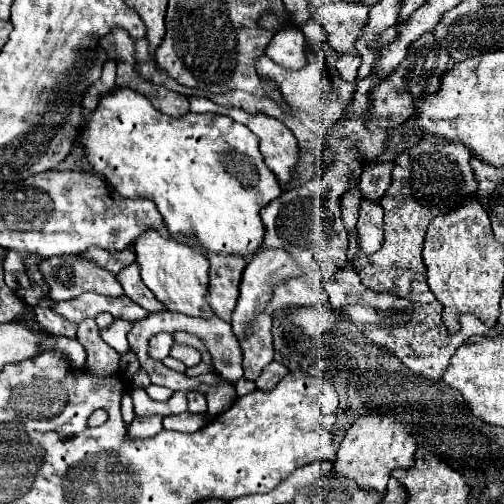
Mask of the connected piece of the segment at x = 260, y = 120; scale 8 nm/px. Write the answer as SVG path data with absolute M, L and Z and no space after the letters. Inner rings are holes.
M191 96L191 112L215 112L215 114L225 114L225 116L231 116L233 120L245 124L257 138L259 138L259 150L265 158L265 164L267 168L281 180L281 182L287 182L291 180L291 174L293 174L293 168L297 164L297 158L299 158L299 148L297 148L297 140L293 136L293 132L277 118L271 118L267 114L249 114L247 110L243 108L227 108L227 106L219 106L215 102L211 102L209 98L203 98L203 96Z

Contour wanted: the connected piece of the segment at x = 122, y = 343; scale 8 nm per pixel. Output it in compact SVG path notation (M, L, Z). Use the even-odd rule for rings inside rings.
M115 320L109 330L103 330L101 332L101 338L105 338L105 342L109 346L113 346L117 352L123 354L127 350L127 332L131 330L131 326L133 326L133 322Z

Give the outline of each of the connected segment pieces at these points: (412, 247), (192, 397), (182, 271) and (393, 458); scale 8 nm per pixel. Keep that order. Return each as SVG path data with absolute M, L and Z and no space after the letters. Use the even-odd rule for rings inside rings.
M423 140L395 158L391 186L381 198L381 208L385 212L385 242L375 254L359 256L353 262L355 272L369 290L389 292L415 304L435 302L433 294L427 288L425 266L421 258L423 240L433 218L455 210L469 198L479 196L475 172L471 168L471 156L471 150L461 144L439 144ZM461 190L473 192L465 194Z
M189 392L187 398L189 398L189 412L199 412L199 414L207 412L207 400L205 400L203 394Z
M145 232L135 246L137 262L141 266L141 278L145 286L169 312L181 312L185 316L211 318L215 312L207 302L209 294L209 260L203 252L197 252L175 240L165 240L159 234Z
M391 414L359 416L355 424L347 430L343 442L339 444L337 460L333 462L333 472L347 480L355 480L357 486L365 492L383 494L391 470L413 466L415 450L417 440L413 438L411 422L399 422Z

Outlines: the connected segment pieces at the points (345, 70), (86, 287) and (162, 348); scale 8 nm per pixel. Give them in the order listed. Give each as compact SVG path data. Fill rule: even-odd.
M349 56L347 60L339 60L335 68L337 68L337 72L339 72L339 76L341 76L343 80L355 82L359 66L361 66L361 56Z
M53 256L39 262L39 270L49 286L49 298L53 300L71 300L83 292L95 292L104 296L117 297L124 294L117 278L107 270L97 266L97 262L87 260L85 256Z
M155 334L151 340L149 340L149 355L155 360L163 360L169 356L171 346L173 346L173 338L171 334Z

